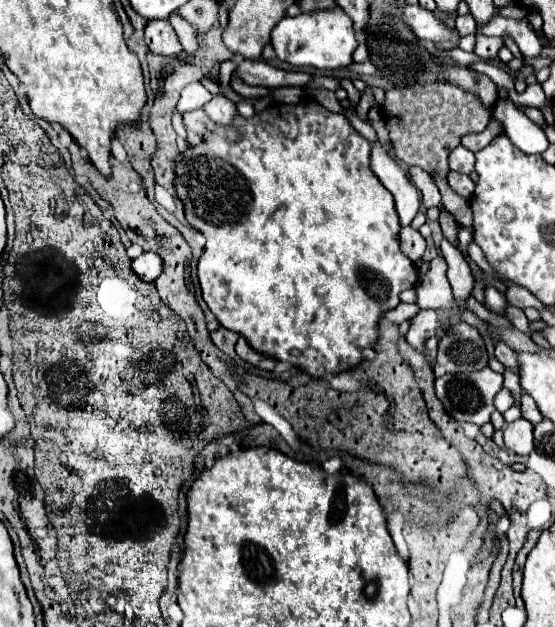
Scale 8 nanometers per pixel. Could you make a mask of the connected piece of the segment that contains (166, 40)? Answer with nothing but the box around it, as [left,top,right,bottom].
[145,20,183,56]

